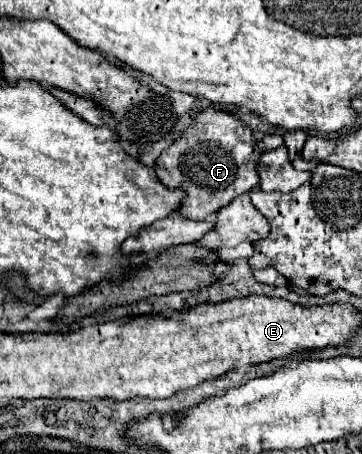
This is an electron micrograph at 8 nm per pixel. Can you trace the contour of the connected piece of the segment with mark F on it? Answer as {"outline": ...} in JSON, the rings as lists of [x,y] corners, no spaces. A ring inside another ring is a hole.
{"outline":[[[206,109],[184,131],[182,139],[174,141],[156,159],[158,179],[170,189],[176,189],[180,185],[186,191],[180,207],[180,213],[184,217],[196,221],[210,219],[210,215],[216,215],[234,197],[248,193],[250,189],[260,185],[256,165],[262,151],[258,149],[252,133],[248,133],[246,127],[248,125],[244,125],[230,113]]]}

